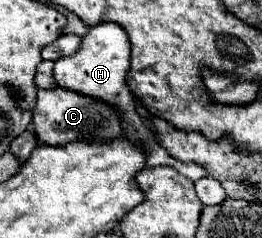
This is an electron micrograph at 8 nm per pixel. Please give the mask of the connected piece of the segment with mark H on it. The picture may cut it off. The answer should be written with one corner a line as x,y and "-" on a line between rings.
100,23
100,25
88,29
86,37
82,39
82,43
78,47
78,53
74,53
70,57
62,57
54,63
54,79
64,89
94,97
98,101
106,101
110,107
114,107
122,115
120,121
122,121
124,129
128,131
126,135
132,135
136,141
140,141
140,145
144,149
148,149
148,165
150,167
170,165
192,181
198,181
198,179
206,177
204,167
200,167
196,163
180,163
180,161
172,159
166,153
166,149
154,141
152,133
144,127
142,119
138,117
138,113
134,109
134,99
132,99
132,93
126,85
128,69
130,69
130,41
126,37
126,31
122,31
116,23

